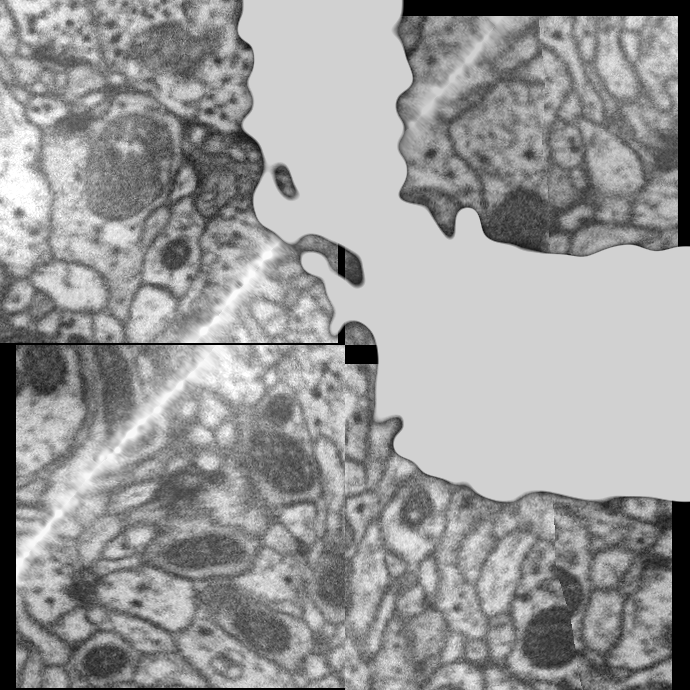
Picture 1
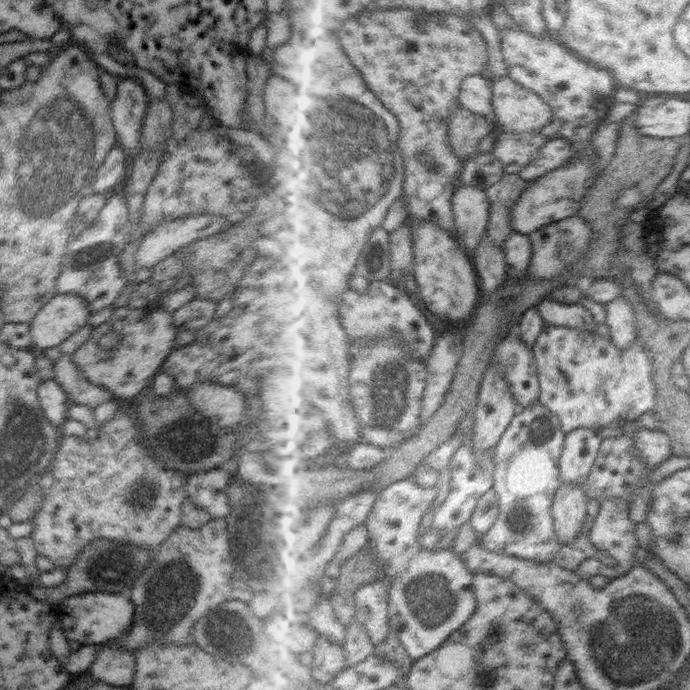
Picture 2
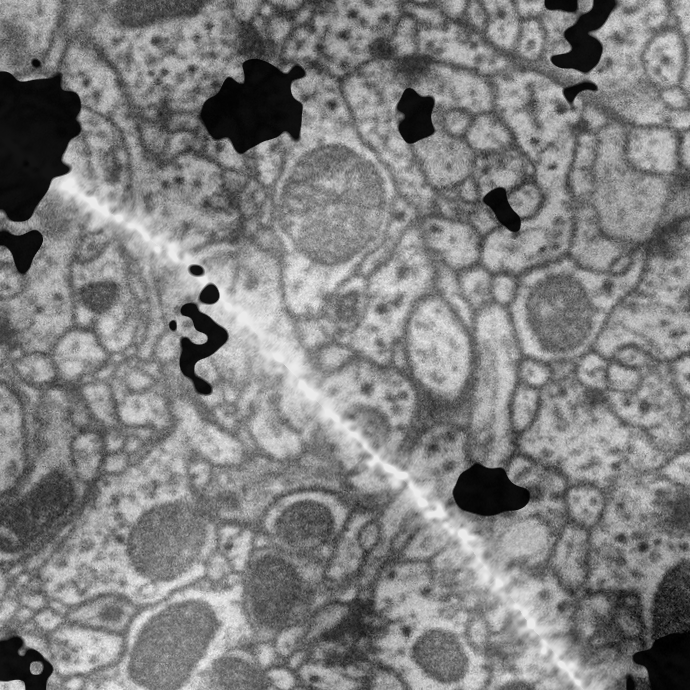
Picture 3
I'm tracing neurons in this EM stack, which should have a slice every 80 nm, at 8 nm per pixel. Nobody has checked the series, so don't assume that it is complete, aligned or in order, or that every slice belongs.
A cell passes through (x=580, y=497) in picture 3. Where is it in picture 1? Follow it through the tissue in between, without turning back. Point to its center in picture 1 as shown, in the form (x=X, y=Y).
(x=610, y=565)

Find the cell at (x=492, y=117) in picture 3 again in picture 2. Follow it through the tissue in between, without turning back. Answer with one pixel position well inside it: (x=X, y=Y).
(x=520, y=112)

